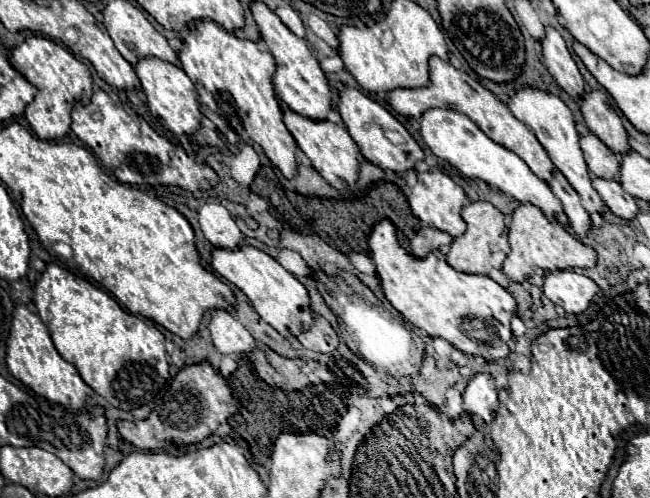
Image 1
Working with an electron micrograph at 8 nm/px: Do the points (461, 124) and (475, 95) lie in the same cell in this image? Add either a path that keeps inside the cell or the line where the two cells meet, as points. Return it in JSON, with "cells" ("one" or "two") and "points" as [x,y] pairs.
{"cells":"two","points":[[420,120],[425,111],[434,108],[449,108],[453,109],[453,111],[464,113],[489,139],[516,153],[529,167]]}

